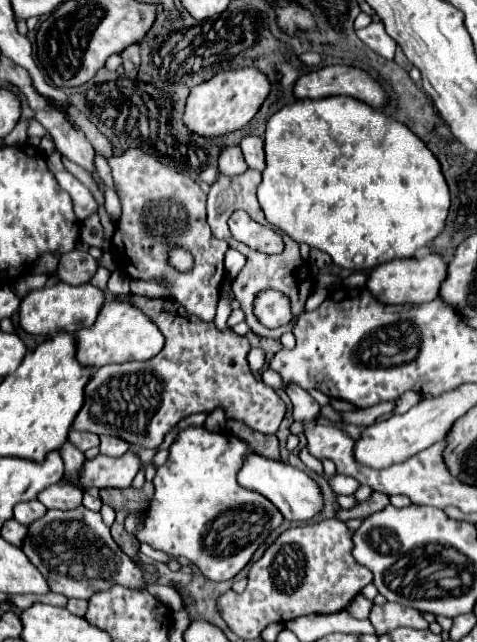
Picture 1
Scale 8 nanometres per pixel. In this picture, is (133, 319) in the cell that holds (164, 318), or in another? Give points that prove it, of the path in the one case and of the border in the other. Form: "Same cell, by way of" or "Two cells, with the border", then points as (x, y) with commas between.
Two cells, with the border (95, 368), (109, 364), (127, 363), (128, 361), (149, 361), (164, 348), (165, 337), (160, 328), (137, 305), (131, 304), (128, 300)

